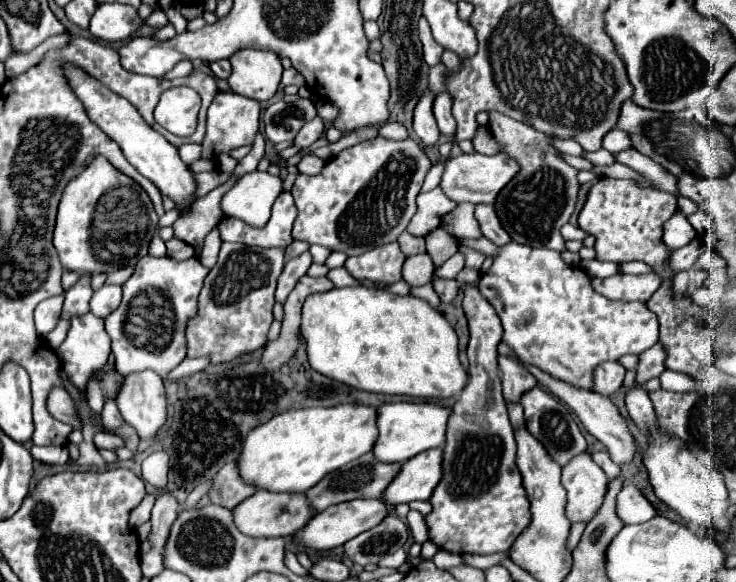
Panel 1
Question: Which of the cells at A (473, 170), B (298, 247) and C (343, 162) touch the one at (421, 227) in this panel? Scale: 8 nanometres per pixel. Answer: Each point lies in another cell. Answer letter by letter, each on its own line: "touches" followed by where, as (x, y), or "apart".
A: touches (447, 195)
B: apart
C: touches (414, 212)

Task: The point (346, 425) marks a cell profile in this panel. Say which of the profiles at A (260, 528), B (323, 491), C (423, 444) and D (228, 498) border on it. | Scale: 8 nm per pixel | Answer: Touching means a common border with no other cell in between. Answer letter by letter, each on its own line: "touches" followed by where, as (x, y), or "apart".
A: touches (282, 492)
B: touches (338, 469)
C: touches (377, 429)
D: touches (244, 478)

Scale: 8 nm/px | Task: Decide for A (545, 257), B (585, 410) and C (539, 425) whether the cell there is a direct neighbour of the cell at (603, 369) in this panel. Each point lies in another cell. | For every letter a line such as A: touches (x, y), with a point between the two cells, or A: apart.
A: touches (596, 366)
B: touches (600, 393)
C: apart

